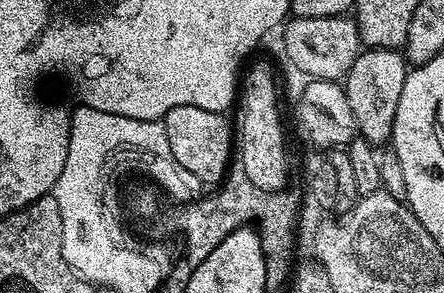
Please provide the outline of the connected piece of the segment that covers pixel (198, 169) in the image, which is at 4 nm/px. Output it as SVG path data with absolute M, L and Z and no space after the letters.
M175 106L167 110L163 117L167 130L167 142L175 160L186 170L191 170L203 186L220 185L226 177L234 155L234 129L228 115L211 110L203 110L203 106Z

